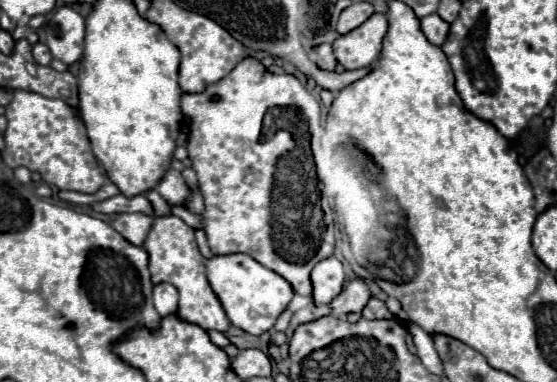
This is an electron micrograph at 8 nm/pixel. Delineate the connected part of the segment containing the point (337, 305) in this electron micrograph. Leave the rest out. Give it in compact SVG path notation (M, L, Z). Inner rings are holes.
M355 278L351 282L347 282L347 286L343 288L343 292L331 302L331 310L333 314L349 314L349 312L361 312L365 308L365 304L369 302L371 292L367 288L367 284L361 278Z

